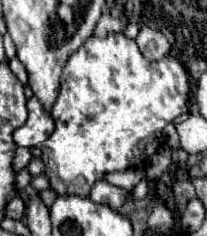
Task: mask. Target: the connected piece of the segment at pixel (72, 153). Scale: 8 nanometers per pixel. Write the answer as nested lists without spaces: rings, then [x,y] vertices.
[[[110,32],[104,38],[90,36],[86,44],[82,44],[82,48],[78,48],[78,52],[74,52],[66,62],[60,80],[60,94],[50,112],[56,130],[40,146],[44,176],[48,178],[50,188],[58,196],[86,198],[94,182],[104,180],[104,174],[144,166],[164,144],[166,124],[190,112],[188,100],[190,76],[182,62],[178,62],[174,56],[166,54],[162,60],[150,62],[140,54],[136,40],[126,38],[122,32]]]

